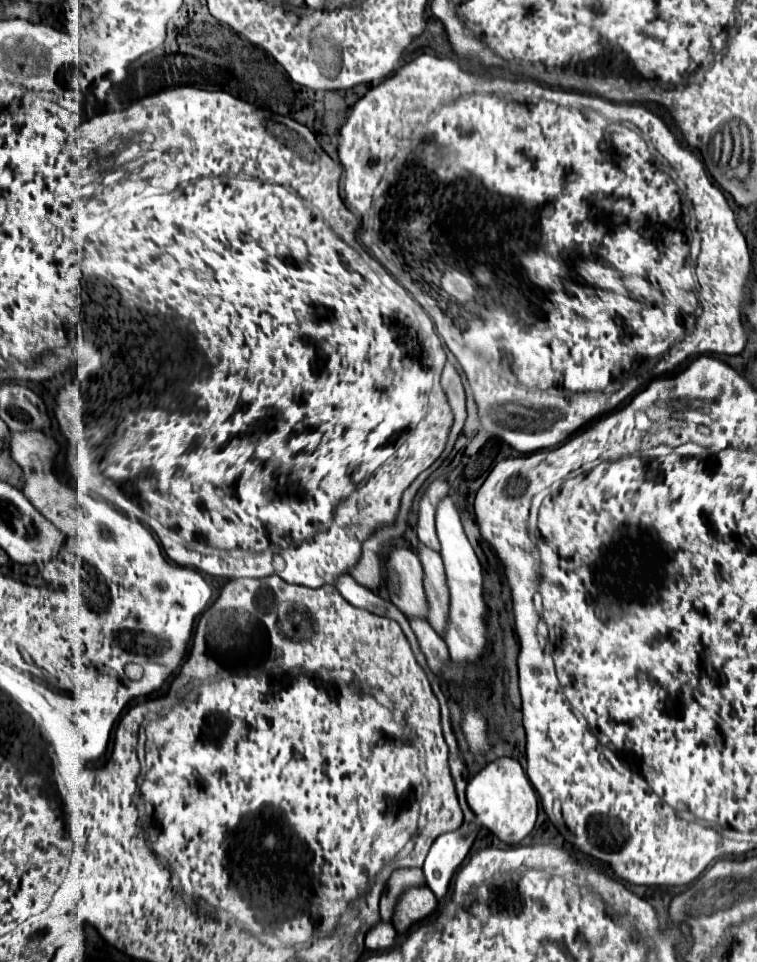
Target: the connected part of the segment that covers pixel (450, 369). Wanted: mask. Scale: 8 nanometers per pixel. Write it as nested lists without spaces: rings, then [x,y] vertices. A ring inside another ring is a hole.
[[[447,362],[445,368],[443,368],[441,386],[443,386],[443,392],[447,394],[449,406],[451,406],[453,416],[455,416],[455,422],[453,422],[453,428],[451,428],[451,438],[449,438],[449,442],[453,444],[455,434],[459,434],[461,428],[463,428],[463,424],[465,424],[467,412],[465,412],[465,392],[463,392],[463,384],[461,384],[461,378],[459,378],[459,374],[457,374],[457,370],[455,370],[455,366],[453,366],[451,362]]]

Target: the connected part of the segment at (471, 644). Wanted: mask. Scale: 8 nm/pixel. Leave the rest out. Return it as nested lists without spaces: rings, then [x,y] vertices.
[[[445,496],[435,514],[435,524],[437,524],[437,538],[441,544],[441,556],[445,564],[445,576],[447,576],[447,588],[451,596],[449,604],[449,618],[447,618],[447,628],[443,634],[443,640],[449,648],[451,660],[453,662],[467,662],[467,660],[477,660],[485,652],[487,636],[485,636],[485,612],[487,606],[483,602],[483,578],[481,578],[481,564],[475,556],[473,546],[469,544],[459,512],[449,496]]]

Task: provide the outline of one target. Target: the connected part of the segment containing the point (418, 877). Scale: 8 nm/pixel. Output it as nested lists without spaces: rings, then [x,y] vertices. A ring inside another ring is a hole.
[[[399,868],[391,874],[387,888],[381,896],[381,920],[391,922],[393,916],[393,906],[397,902],[397,898],[401,896],[401,892],[405,892],[411,886],[423,886],[425,884],[425,876],[421,868]]]

